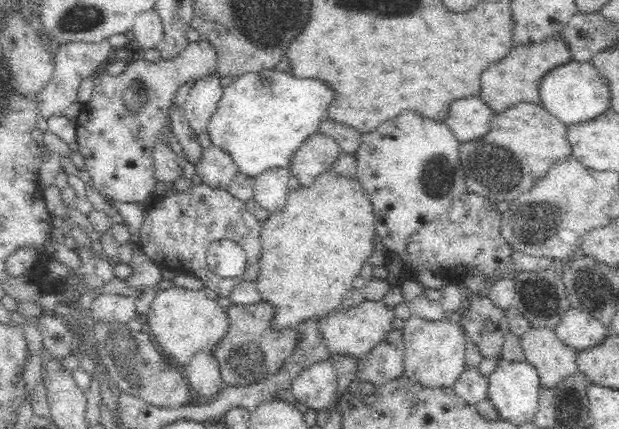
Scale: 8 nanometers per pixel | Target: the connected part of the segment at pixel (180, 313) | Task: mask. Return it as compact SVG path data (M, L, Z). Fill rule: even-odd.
M180 286L158 289L143 320L161 349L185 365L199 349L215 349L231 325L227 308L219 307L217 301L207 297L203 290Z

